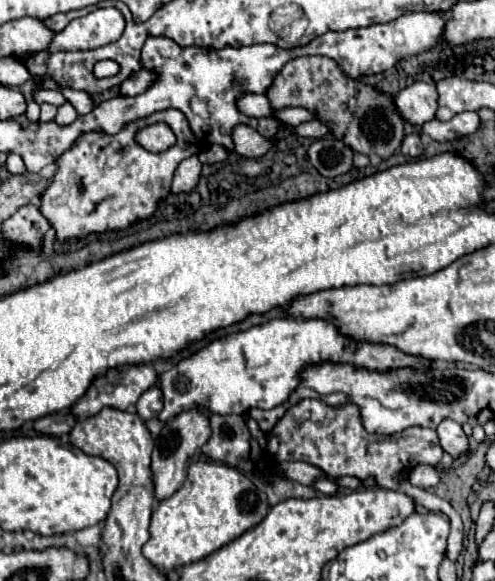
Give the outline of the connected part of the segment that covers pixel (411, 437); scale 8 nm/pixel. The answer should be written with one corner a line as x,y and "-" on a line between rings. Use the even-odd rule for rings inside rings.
303,399
301,403
289,407
289,411
277,421
273,431
267,433
267,449
277,461
305,461
319,469
323,469
329,477
343,477
353,475
359,479
377,479
379,487
401,491
415,499
425,509
441,511
451,519
453,537
447,541
447,557
457,559
463,549
463,523
459,513
441,497
417,489
405,479
399,479
405,471
417,465
437,465
443,457
443,449
439,447
437,433
425,427
411,427
401,431
399,435
383,437
383,435
369,435
359,419
359,411
355,405
347,403
343,407
329,407
319,399

